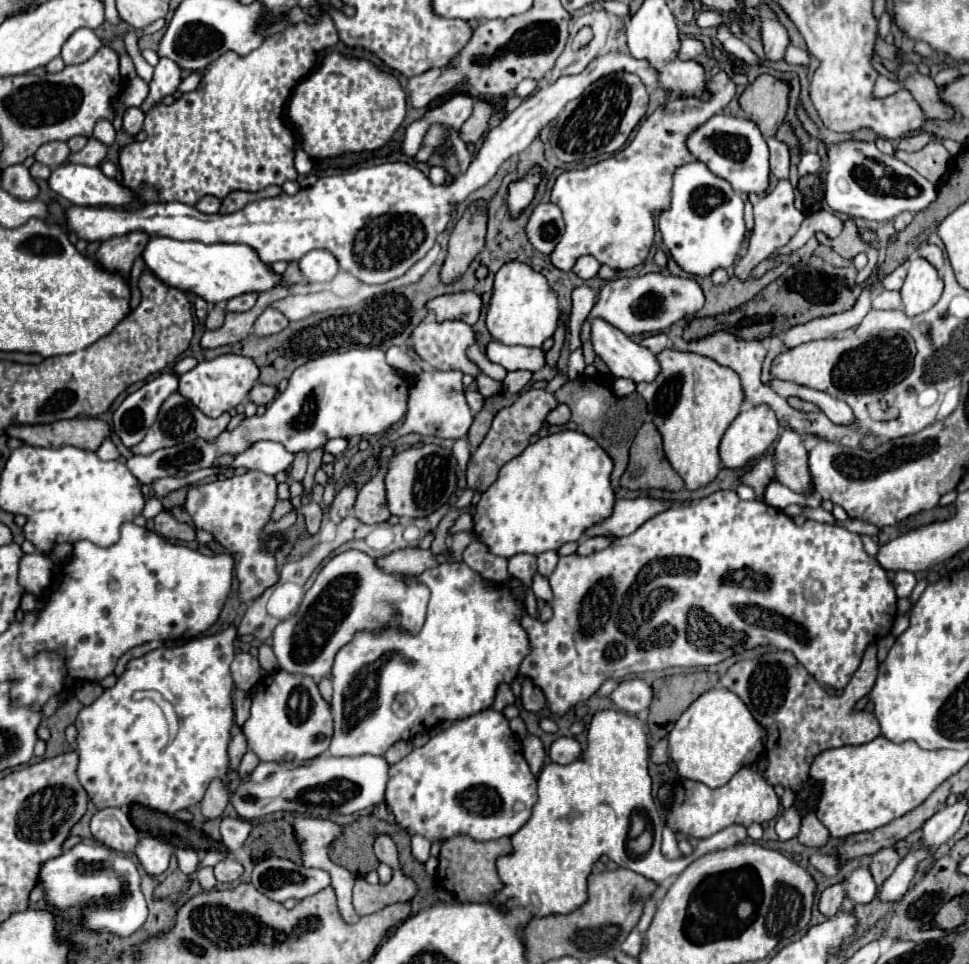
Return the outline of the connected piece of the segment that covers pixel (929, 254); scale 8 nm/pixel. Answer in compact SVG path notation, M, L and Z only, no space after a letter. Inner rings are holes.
M923 243L923 245L917 249L917 253L919 253L923 259L927 259L931 265L935 265L937 269L941 269L941 265L943 265L943 251L941 251L937 245L933 245L933 243Z

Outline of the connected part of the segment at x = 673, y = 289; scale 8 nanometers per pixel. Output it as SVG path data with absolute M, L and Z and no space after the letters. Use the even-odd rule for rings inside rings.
M647 273L643 277L619 277L611 279L603 285L599 293L599 301L589 313L581 339L589 339L589 319L601 317L609 321L613 327L621 329L625 335L649 333L649 331L665 331L669 325L677 323L685 315L693 315L705 303L705 295L701 285L695 279L665 275L665 273Z

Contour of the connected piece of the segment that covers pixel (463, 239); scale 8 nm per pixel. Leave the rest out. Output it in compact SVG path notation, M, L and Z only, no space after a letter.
M477 199L457 221L449 237L449 255L441 269L443 283L451 283L463 275L475 255L483 249L487 235L487 207L489 203L485 199Z

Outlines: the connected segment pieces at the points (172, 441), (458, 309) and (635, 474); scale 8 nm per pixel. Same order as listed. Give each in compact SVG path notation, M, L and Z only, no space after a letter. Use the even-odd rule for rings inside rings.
M175 391L175 393L171 393L171 395L163 401L163 405L161 405L161 409L159 409L159 413L157 413L155 423L149 427L147 435L143 437L143 441L137 443L137 445L133 445L131 451L133 451L135 455L151 455L151 453L155 453L157 449L173 447L173 445L179 445L179 443L189 443L189 441L195 441L197 437L207 439L207 441L213 441L213 439L217 439L217 435L227 427L229 419L231 419L229 413L223 413L223 415L217 417L217 419L207 417L207 415L201 413L189 399L185 399L179 391Z
M461 291L461 293L451 293L451 295L441 295L429 301L429 313L435 313L437 321L445 319L459 319L469 325L477 323L481 315L481 295L475 291Z
M653 421L643 423L631 445L631 461L621 477L627 489L683 489L681 475L663 453L663 437Z

